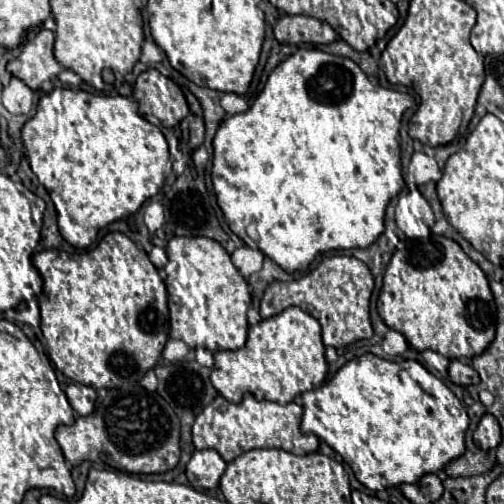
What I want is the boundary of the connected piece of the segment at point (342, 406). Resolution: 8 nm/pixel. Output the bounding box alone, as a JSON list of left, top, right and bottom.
[303,353,469,491]

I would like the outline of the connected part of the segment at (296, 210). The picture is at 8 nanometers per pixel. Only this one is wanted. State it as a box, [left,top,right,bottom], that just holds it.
[211,49,415,273]

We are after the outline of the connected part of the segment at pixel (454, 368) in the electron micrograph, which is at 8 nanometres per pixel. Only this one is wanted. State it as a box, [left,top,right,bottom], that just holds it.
[449,359,479,387]

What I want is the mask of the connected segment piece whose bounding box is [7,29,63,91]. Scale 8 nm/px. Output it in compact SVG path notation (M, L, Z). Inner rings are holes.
M41 29L21 51L17 59L7 65L7 71L21 79L29 89L37 91L41 85L53 77L57 77L63 67L53 57L53 31Z

